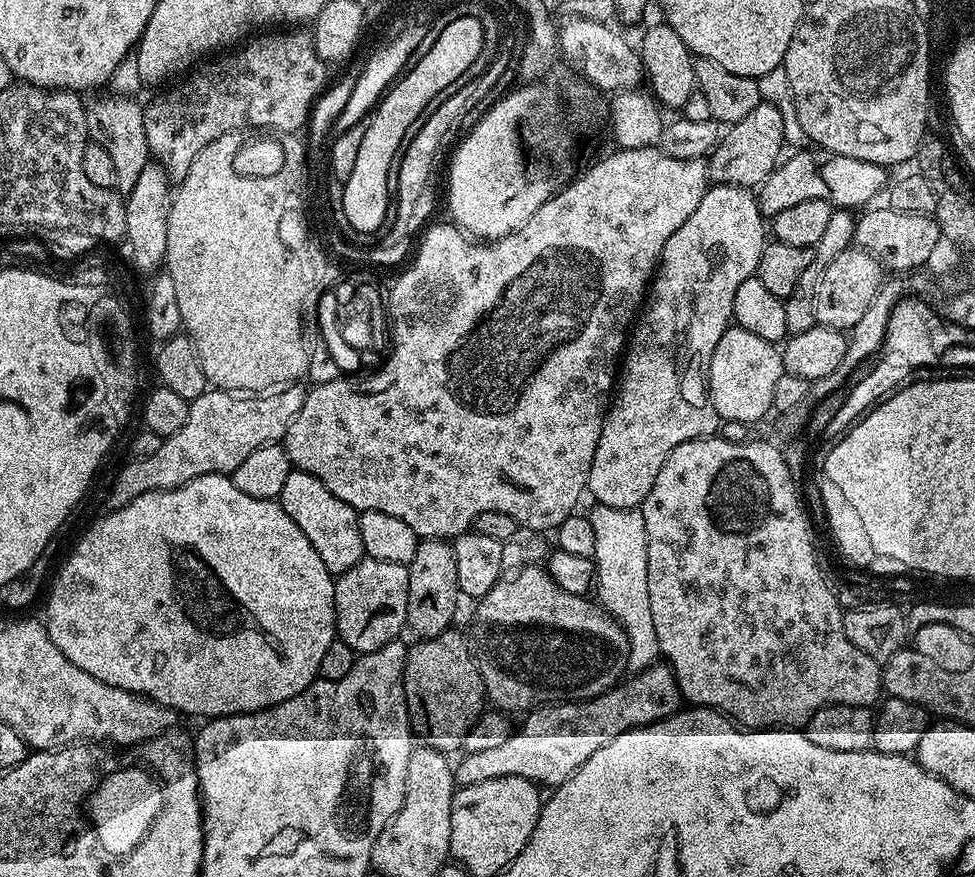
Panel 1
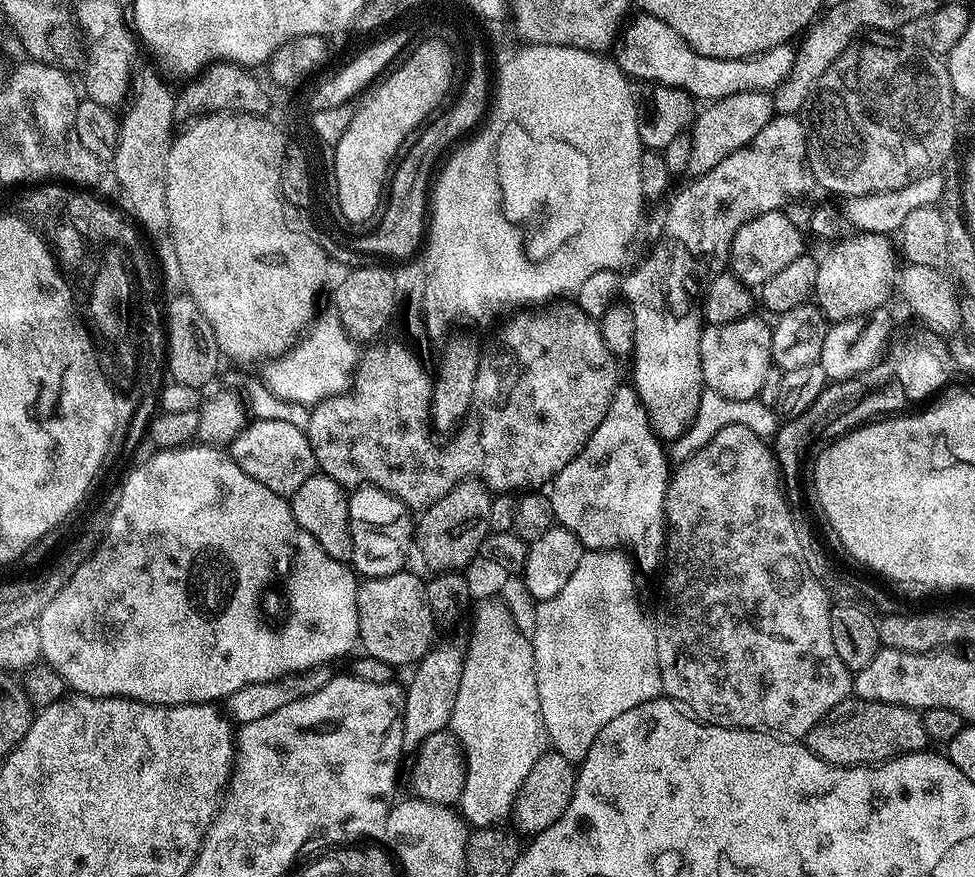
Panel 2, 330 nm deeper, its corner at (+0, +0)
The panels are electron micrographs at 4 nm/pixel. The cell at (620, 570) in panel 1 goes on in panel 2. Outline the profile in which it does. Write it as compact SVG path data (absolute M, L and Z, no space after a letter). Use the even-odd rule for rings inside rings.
M585 551L566 586L562 586L554 598L539 601L536 606L537 629L531 641L542 722L548 744L562 754L562 758L573 762L586 758L590 746L594 746L594 738L598 738L598 730L602 730L606 722L614 722L618 714L626 714L626 710L634 710L634 706L657 699L662 692L656 633L640 613L636 602L636 578L632 572L633 563L621 551Z

